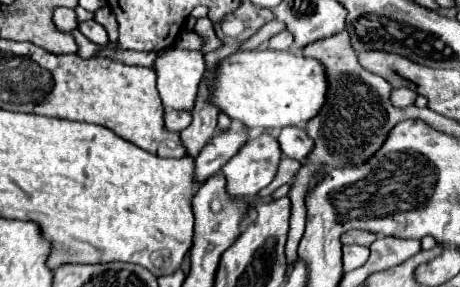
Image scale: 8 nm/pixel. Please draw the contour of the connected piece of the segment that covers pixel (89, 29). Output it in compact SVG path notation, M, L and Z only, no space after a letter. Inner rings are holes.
M92 19L92 21L86 21L86 23L80 23L78 27L80 27L80 31L82 31L92 43L96 43L96 45L100 45L100 47L106 47L106 45L110 43L110 41L108 41L108 35L106 35L106 29L102 29L100 23L96 23L94 19Z

